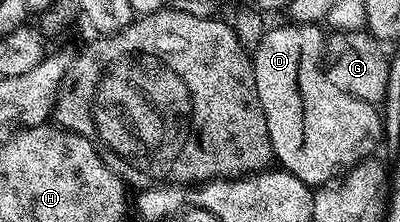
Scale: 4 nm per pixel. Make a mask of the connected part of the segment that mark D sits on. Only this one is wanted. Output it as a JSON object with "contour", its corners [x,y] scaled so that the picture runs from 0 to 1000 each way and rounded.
{"contour":[[[723,104],[725,113],[695,113],[668,126],[660,176],[650,185],[650,212],[630,230],[630,288],[635,297],[635,351],[640,356],[640,410],[650,446],[650,482],[660,500],[660,536],[670,554],[670,608],[675,640],[685,667],[685,707],[698,725],[703,757],[713,775],[740,788],[740,806],[750,806],[765,833],[778,842],[803,842],[818,824],[833,820],[838,806],[853,802],[875,775],[888,743],[898,743],[903,725],[933,712],[935,689],[948,680],[958,649],[958,514],[948,505],[933,473],[923,473],[915,455],[890,446],[880,428],[870,428],[860,410],[850,410],[850,392],[840,392],[840,374],[825,365],[825,333],[810,306],[810,261],[815,248],[818,153],[805,153],[793,108],[758,113],[753,104]]]}

